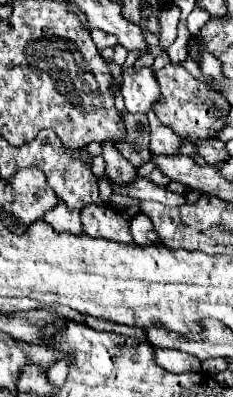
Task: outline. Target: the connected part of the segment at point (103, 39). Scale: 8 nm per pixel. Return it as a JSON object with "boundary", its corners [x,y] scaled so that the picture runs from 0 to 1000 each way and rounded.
{"boundary":[[[391,76],[391,91],[399,91],[399,101],[408,101],[408,111],[416,111],[425,126],[468,121],[468,116],[502,116],[494,91],[476,91],[476,86],[442,81],[442,76]]]}

